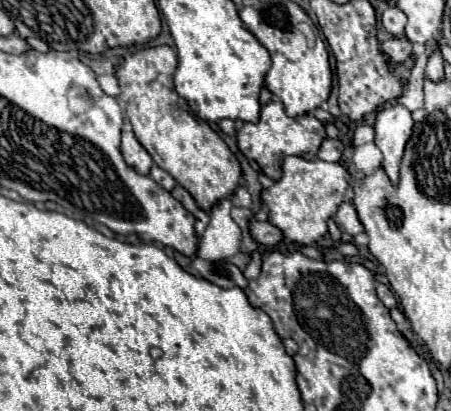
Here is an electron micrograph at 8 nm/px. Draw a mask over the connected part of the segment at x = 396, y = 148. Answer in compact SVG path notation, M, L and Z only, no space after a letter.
M401 103L385 105L377 111L373 127L375 127L375 145L383 153L383 169L389 175L389 179L397 183L403 149L413 131L411 111Z

